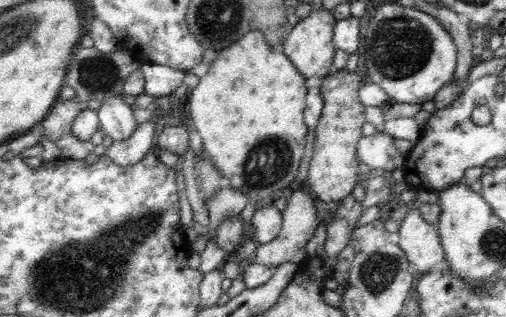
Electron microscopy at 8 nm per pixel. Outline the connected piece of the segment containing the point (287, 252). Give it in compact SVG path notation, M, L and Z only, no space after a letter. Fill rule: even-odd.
M299 189L293 193L288 200L287 208L283 211L285 228L276 240L266 244L260 244L257 248L256 256L250 259L250 261L241 263L243 267L242 275L233 281L227 293L231 298L241 296L241 294L247 290L246 270L248 270L248 266L266 264L266 266L270 266L270 268L278 269L282 264L286 264L286 262L294 262L294 264L302 265L306 260L315 260L307 249L308 243L316 236L319 226L321 225L320 220L318 220L318 208L316 208L315 201L315 197L303 189Z

